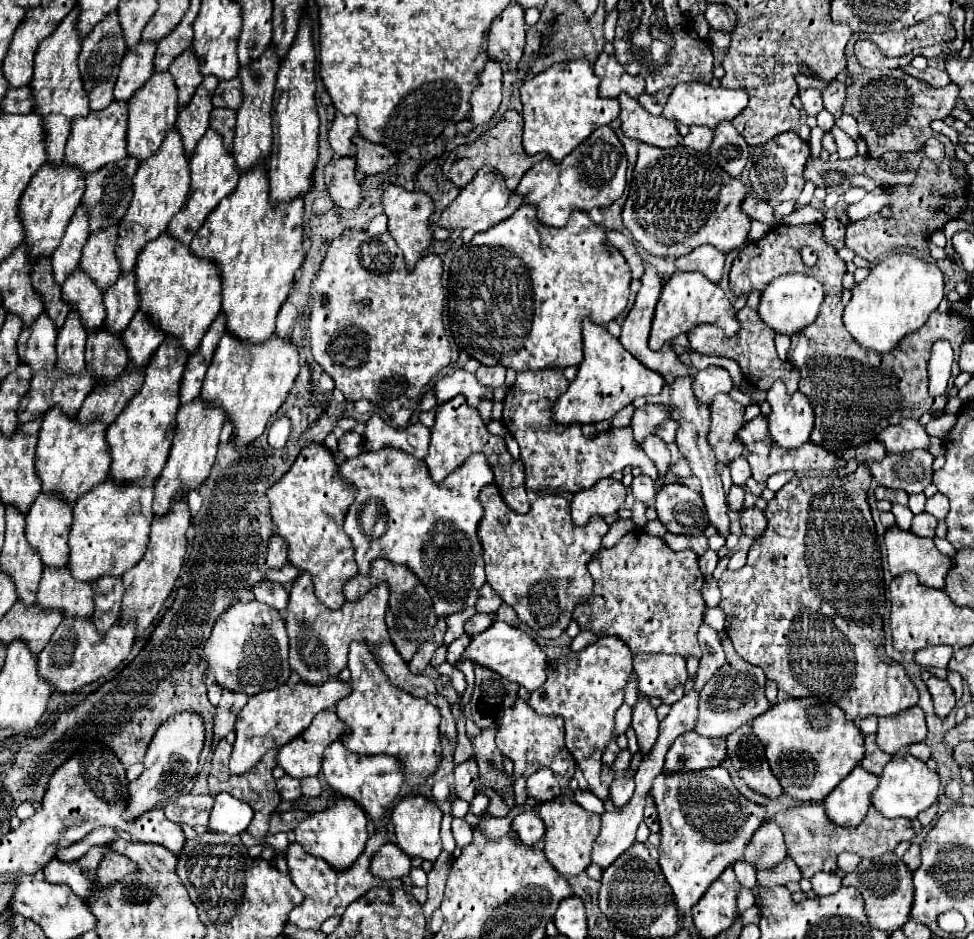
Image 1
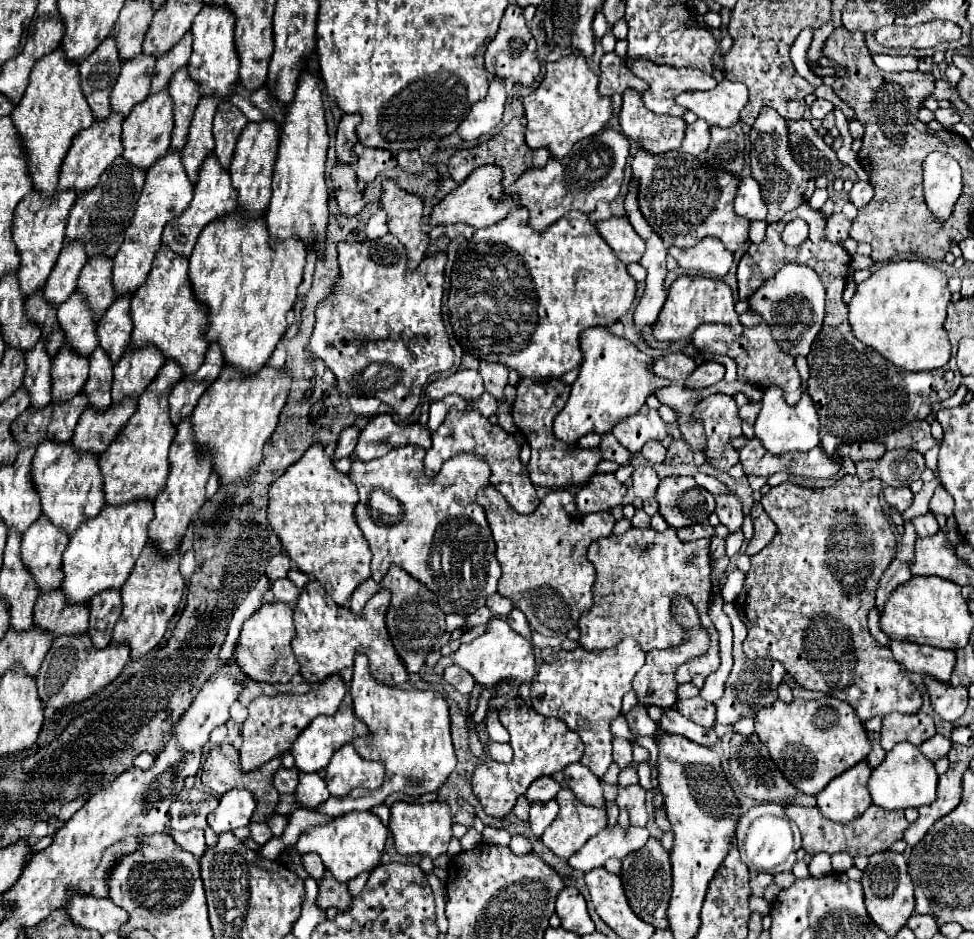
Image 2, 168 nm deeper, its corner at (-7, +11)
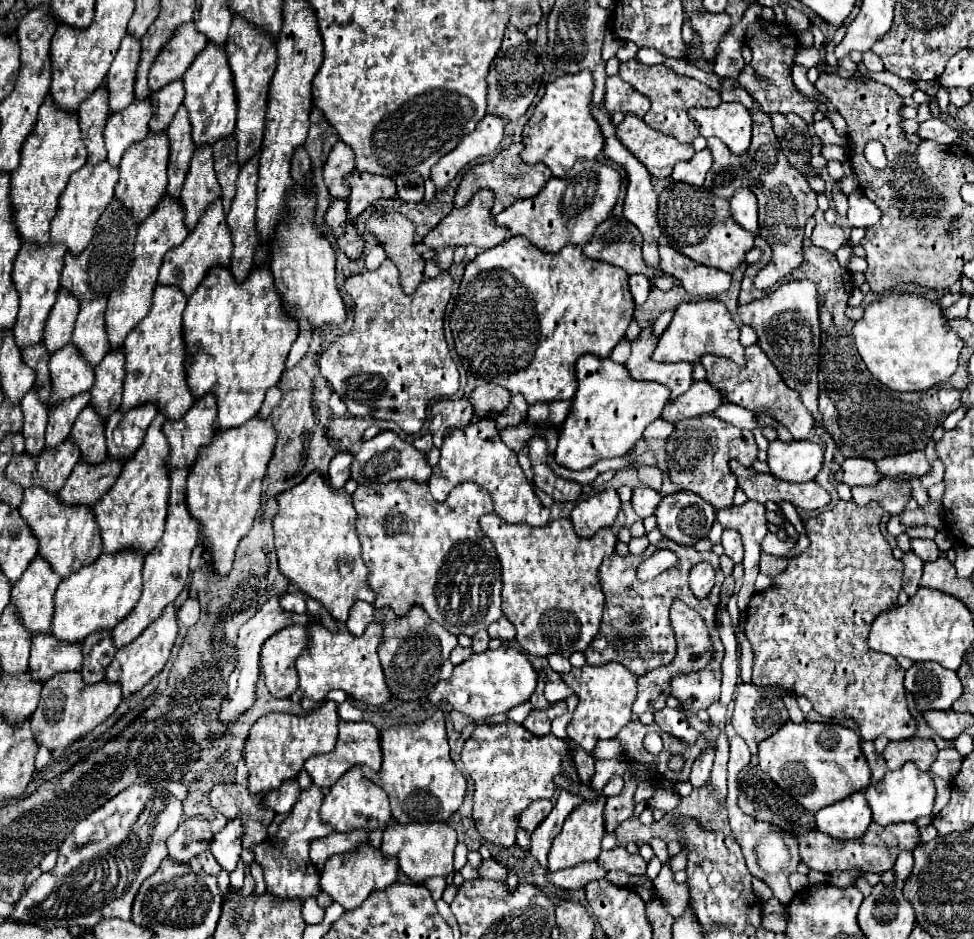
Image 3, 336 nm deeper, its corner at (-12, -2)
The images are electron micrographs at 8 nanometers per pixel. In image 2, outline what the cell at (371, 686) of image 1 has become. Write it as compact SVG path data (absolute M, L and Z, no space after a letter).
M361 653L355 657L349 691L353 697L355 715L369 727L371 733L371 739L357 739L353 741L353 747L363 759L385 765L385 783L381 789L367 793L369 805L343 805L343 799L329 797L325 805L319 805L315 811L323 811L327 815L345 815L349 811L367 811L375 805L381 805L391 793L421 797L425 793L437 791L447 781L457 761L449 731L449 707L443 695L437 691L401 691L397 687L379 685L369 675L367 657Z

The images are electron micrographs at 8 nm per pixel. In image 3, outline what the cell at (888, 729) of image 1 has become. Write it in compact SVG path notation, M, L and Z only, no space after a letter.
M918 736L900 742L890 742L882 752L890 770L898 770L908 760L914 762L920 770L930 770L930 764L936 760L936 754L938 754L936 744L930 738Z

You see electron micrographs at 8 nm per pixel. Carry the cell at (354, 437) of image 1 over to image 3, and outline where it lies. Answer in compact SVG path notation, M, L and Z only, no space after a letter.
M338 452L332 462L330 462L330 470L328 470L328 482L332 488L342 488L346 484L346 480L350 478L350 462L352 462L352 454L350 452Z

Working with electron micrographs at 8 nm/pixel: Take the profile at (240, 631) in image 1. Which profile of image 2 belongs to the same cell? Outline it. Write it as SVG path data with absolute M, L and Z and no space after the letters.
M287 603L263 605L257 613L253 613L243 623L241 637L235 647L235 657L237 657L239 667L243 667L243 671L255 681L289 683L291 677L299 671L299 663L291 651L293 637L295 637L293 609Z

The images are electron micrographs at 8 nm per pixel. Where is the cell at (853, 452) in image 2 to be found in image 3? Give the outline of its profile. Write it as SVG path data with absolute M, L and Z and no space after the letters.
M846 458L836 470L834 478L848 486L874 486L882 474L876 470L876 464L866 458Z

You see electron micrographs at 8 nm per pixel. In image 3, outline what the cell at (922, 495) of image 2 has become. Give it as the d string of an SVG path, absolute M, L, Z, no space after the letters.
M914 526L912 530L906 530L906 534L910 538L934 538L936 536L936 528L930 528L930 526Z

